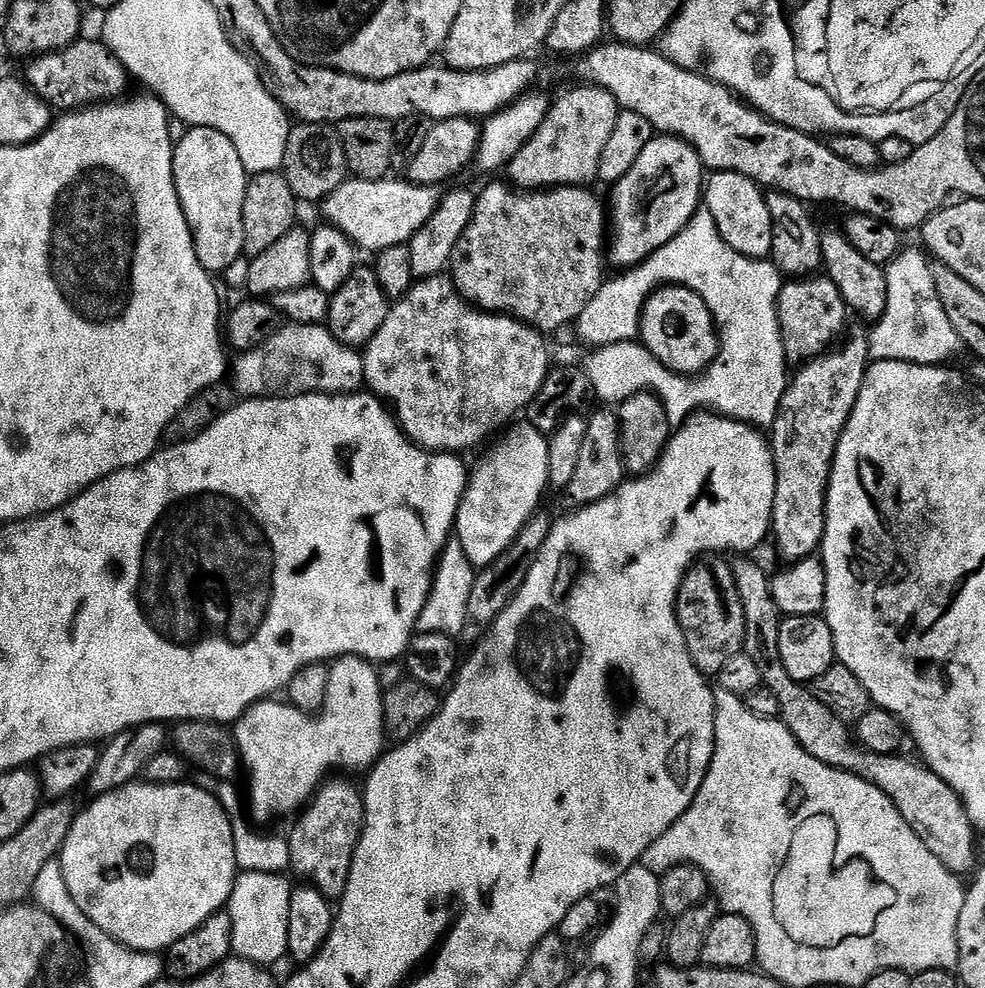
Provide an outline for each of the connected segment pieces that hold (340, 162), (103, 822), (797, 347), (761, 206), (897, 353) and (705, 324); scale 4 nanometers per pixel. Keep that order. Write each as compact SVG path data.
M297 123L290 130L286 142L284 167L282 169L286 182L290 182L290 190L294 190L297 201L316 200L322 202L338 186L349 179L348 163L340 145L340 138L326 124Z
M133 782L127 784L124 788L118 788L113 792L106 792L103 796L95 797L91 801L93 804L88 809L77 811L76 819L73 820L72 824L68 827L68 833L64 838L64 844L61 845L58 853L58 863L62 870L62 878L66 880L66 890L70 890L70 898L74 898L74 902L78 902L78 910L82 910L82 914L86 914L86 918L90 918L90 922L94 922L102 930L106 930L106 934L110 934L116 939L119 944L125 944L128 948L133 948L139 952L155 952L157 954L163 953L165 950L172 947L174 942L178 942L186 934L190 934L198 926L209 920L215 912L221 911L227 905L230 894L232 893L232 887L236 881L238 875L238 869L236 867L235 856L234 856L234 838L232 837L232 823L233 817L229 816L228 812L222 807L216 797L212 793L207 792L204 789L199 789L198 786L191 782L181 782L178 784L150 784L147 782Z
M826 274L792 278L781 283L776 299L776 313L784 339L784 354L792 366L812 360L833 347L834 341L845 331L844 323L850 317L847 302L842 298L838 286L834 286L834 282Z
M712 172L707 177L702 200L710 214L714 214L718 234L735 252L751 260L771 257L774 226L765 189L759 184L737 172Z
M919 247L901 251L886 265L886 282L888 283L888 305L884 317L875 321L873 332L868 336L868 354L873 361L905 360L911 364L943 365L962 345L954 326L950 326L950 318L946 318L946 310L942 310L942 302L938 298L938 290L934 286L934 274L929 257Z
M659 287L641 310L639 339L660 363L682 376L699 376L720 353L720 338L710 305L688 288Z

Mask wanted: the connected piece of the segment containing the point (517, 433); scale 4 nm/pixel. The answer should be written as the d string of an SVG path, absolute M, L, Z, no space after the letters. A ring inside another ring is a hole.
M516 422L505 427L495 437L494 443L496 445L493 446L492 452L486 453L477 462L476 469L471 469L468 485L458 506L454 529L455 539L459 540L462 550L466 550L466 558L470 558L472 567L477 570L488 567L516 541L517 534L539 509L536 507L548 488L548 436L545 433L530 423Z

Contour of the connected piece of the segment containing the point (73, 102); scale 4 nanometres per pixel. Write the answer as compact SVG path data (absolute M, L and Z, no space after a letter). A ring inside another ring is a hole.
M81 38L69 48L29 59L28 69L22 76L33 94L41 96L49 106L61 113L91 108L123 97L124 87L130 83L129 74L116 53L109 50L107 44L96 40Z

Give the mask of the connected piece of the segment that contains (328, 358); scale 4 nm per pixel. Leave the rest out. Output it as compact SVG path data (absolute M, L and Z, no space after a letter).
M285 323L277 327L266 342L239 353L235 358L232 384L240 398L301 396L311 392L347 394L365 387L363 355L357 349L338 342L324 324Z

